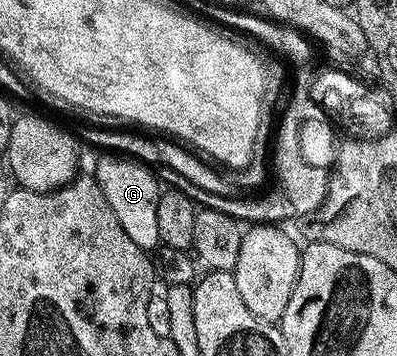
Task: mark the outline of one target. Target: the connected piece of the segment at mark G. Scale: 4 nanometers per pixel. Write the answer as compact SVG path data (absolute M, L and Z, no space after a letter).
M106 152L102 156L95 164L92 176L97 180L100 192L104 192L104 200L108 200L112 212L116 212L116 220L120 220L124 232L128 232L128 237L140 249L147 252L157 251L160 245L160 228L156 221L156 204L160 193L159 175L151 167L129 156L119 156L114 152Z

